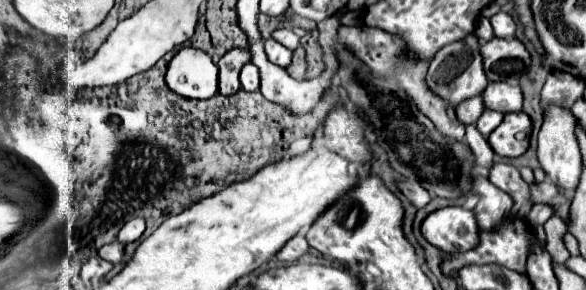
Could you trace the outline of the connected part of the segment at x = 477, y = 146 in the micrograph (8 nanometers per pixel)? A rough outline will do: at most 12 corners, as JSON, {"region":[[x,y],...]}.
{"region":[[474,124],[466,126],[466,142],[478,166],[490,168],[494,152]]}

